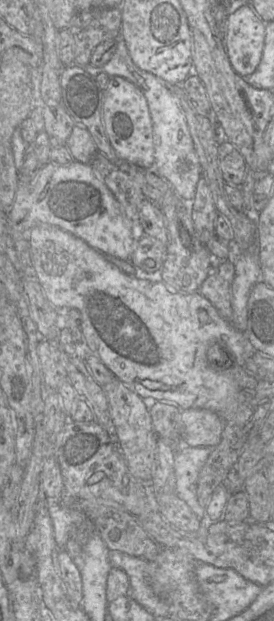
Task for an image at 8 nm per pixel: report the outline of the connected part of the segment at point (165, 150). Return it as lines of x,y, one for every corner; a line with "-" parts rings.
120,36
116,40
116,50
111,59
103,66
85,67
86,71
96,77
104,72
110,77
120,76
144,94
152,120
154,145
154,170
166,180
184,199
193,202
196,196
197,183
202,176
202,168
195,151
193,139
186,122
179,99
171,91
171,86
152,73
139,69
132,61
126,43

